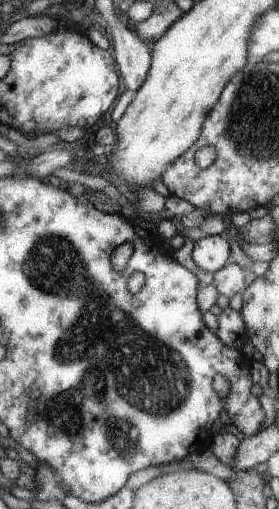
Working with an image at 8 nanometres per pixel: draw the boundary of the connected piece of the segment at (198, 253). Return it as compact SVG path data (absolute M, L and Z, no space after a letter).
M221 234L201 239L194 245L192 259L201 270L215 274L229 264L231 245Z

